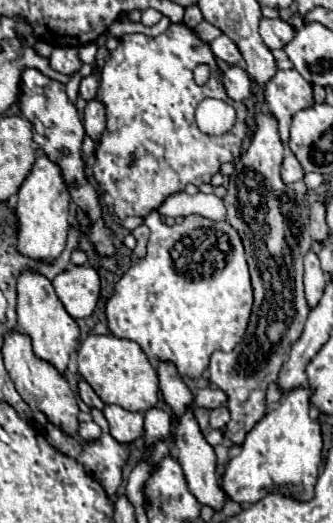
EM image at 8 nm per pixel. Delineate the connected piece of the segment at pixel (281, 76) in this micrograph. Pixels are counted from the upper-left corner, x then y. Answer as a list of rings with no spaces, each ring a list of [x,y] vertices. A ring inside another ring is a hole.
[[[278,71],[264,89],[268,111],[278,121],[282,143],[288,143],[292,117],[296,111],[312,105],[312,85],[296,71]]]

